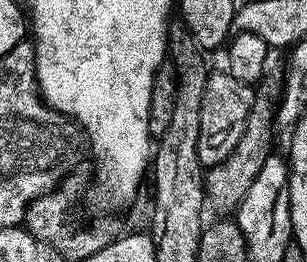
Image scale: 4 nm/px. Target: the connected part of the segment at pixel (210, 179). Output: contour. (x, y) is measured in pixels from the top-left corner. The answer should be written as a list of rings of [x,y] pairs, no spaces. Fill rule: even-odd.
[[[264,78],[256,88],[253,109],[247,119],[247,125],[243,131],[243,137],[235,145],[235,149],[222,163],[208,168],[207,171],[207,195],[210,200],[229,209],[236,208],[241,198],[251,189],[251,181],[263,169],[263,165],[269,160],[273,147],[273,131],[275,132],[275,104],[280,100],[283,91],[282,82],[277,79]]]

